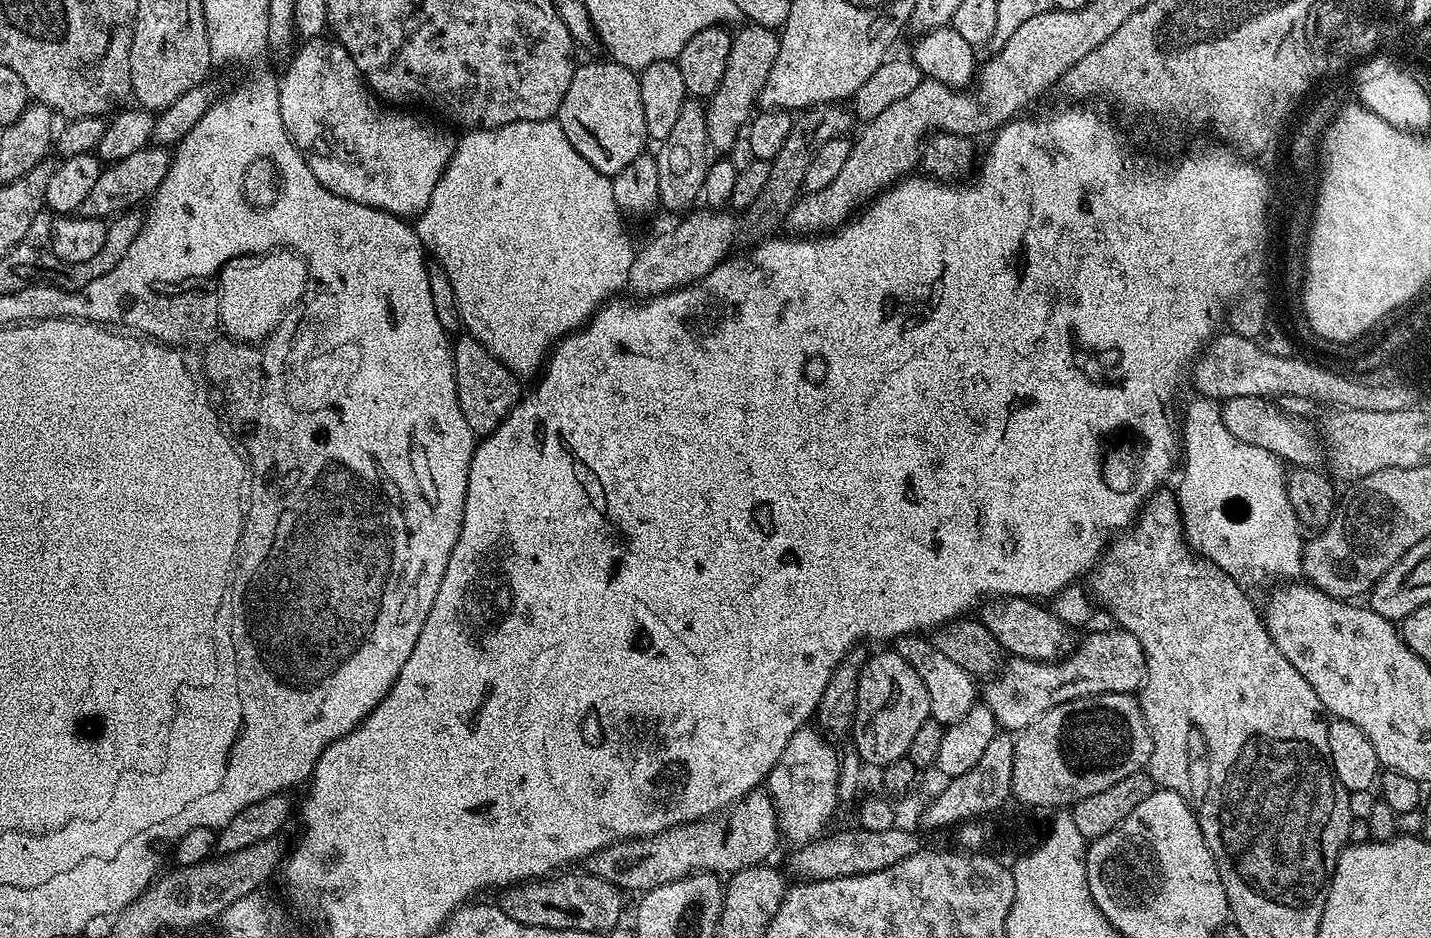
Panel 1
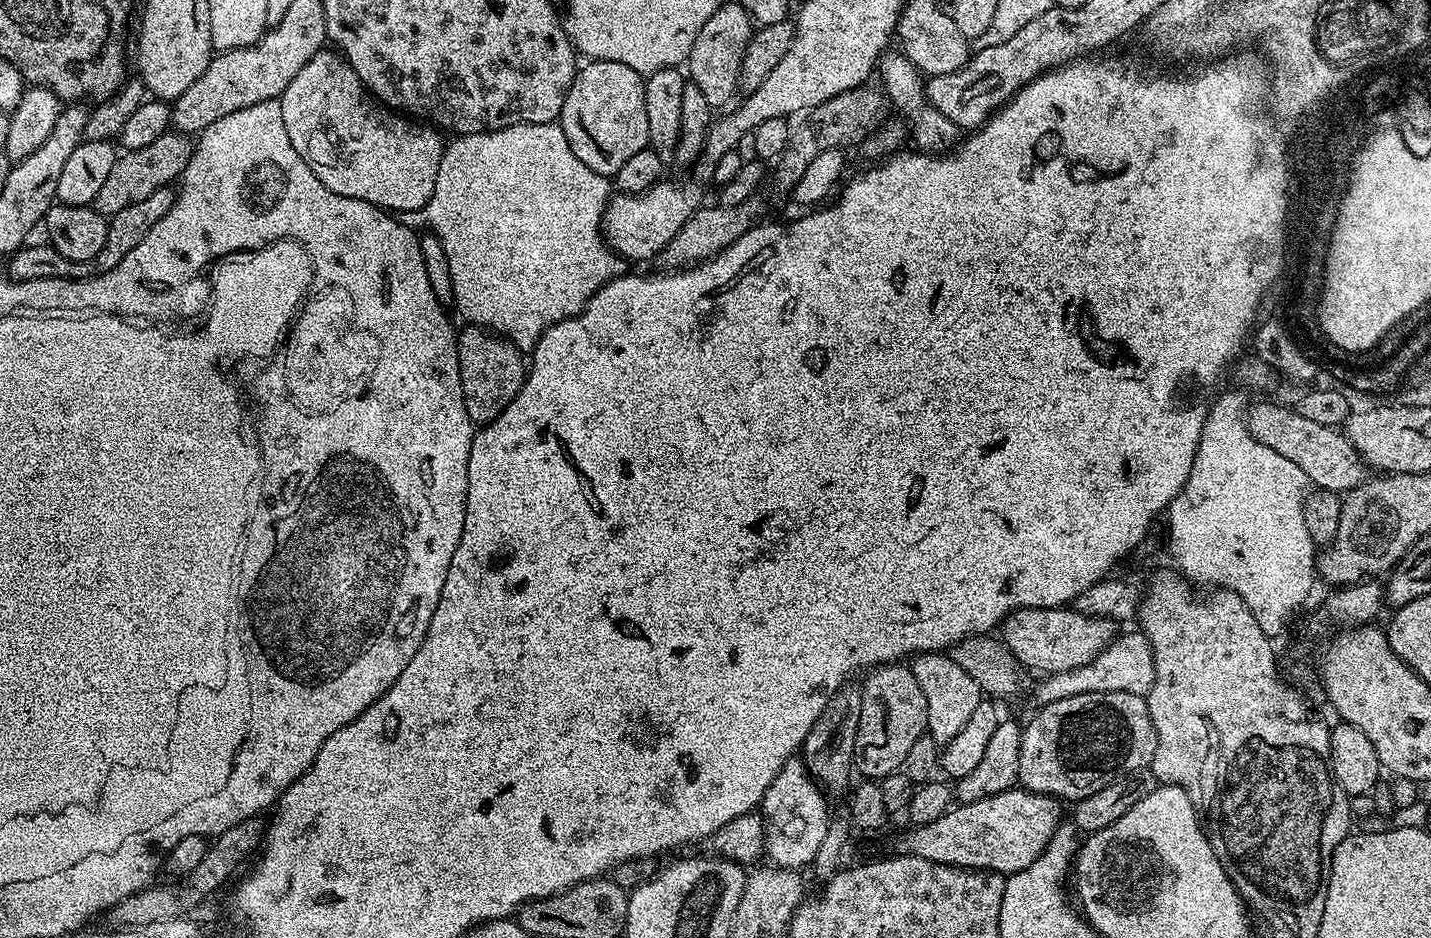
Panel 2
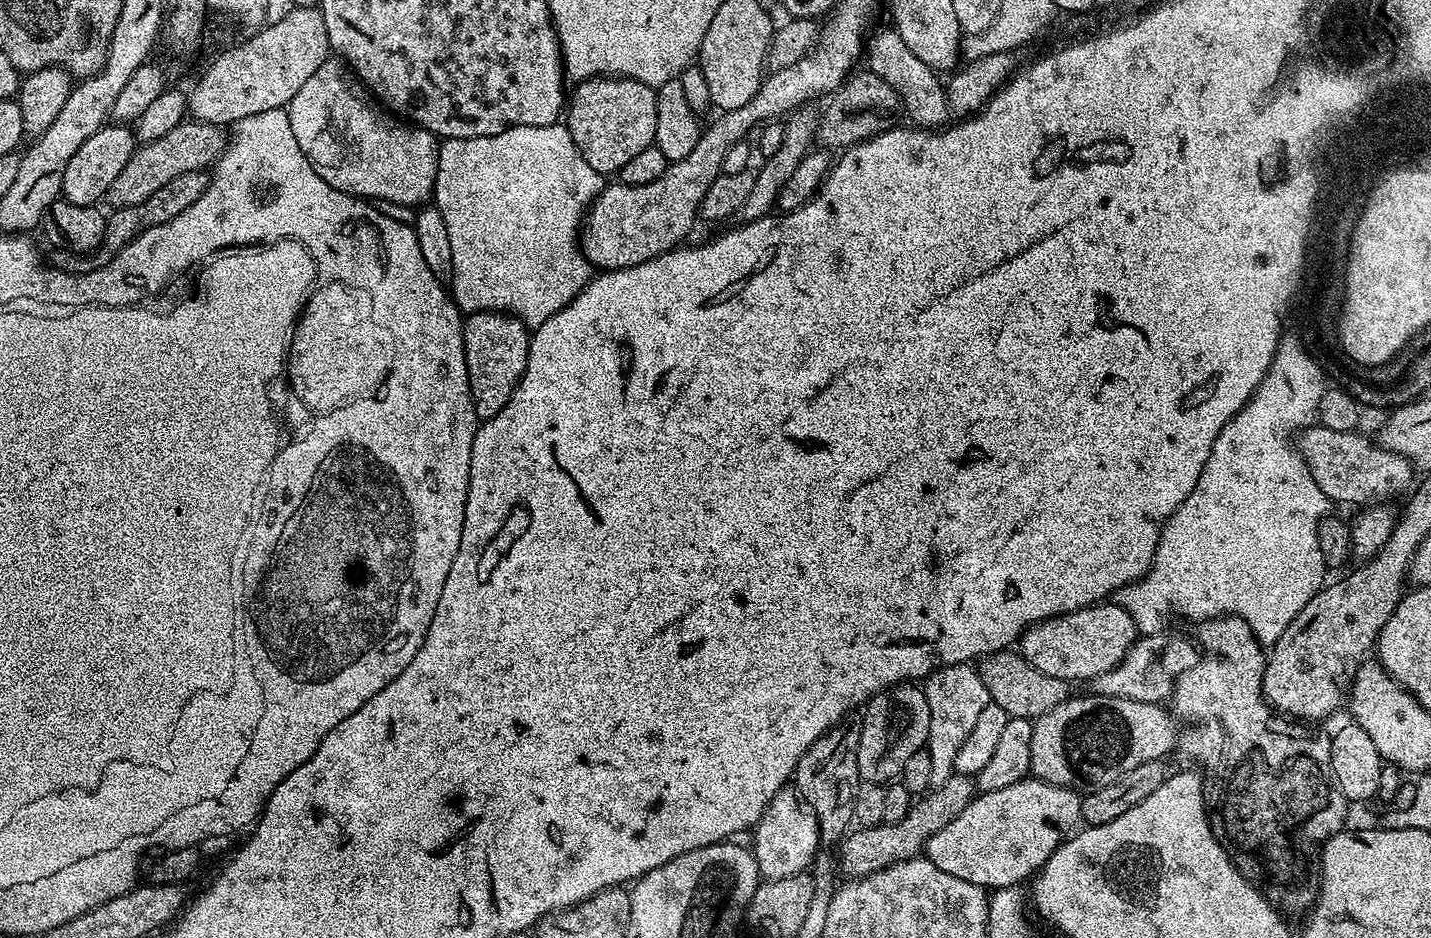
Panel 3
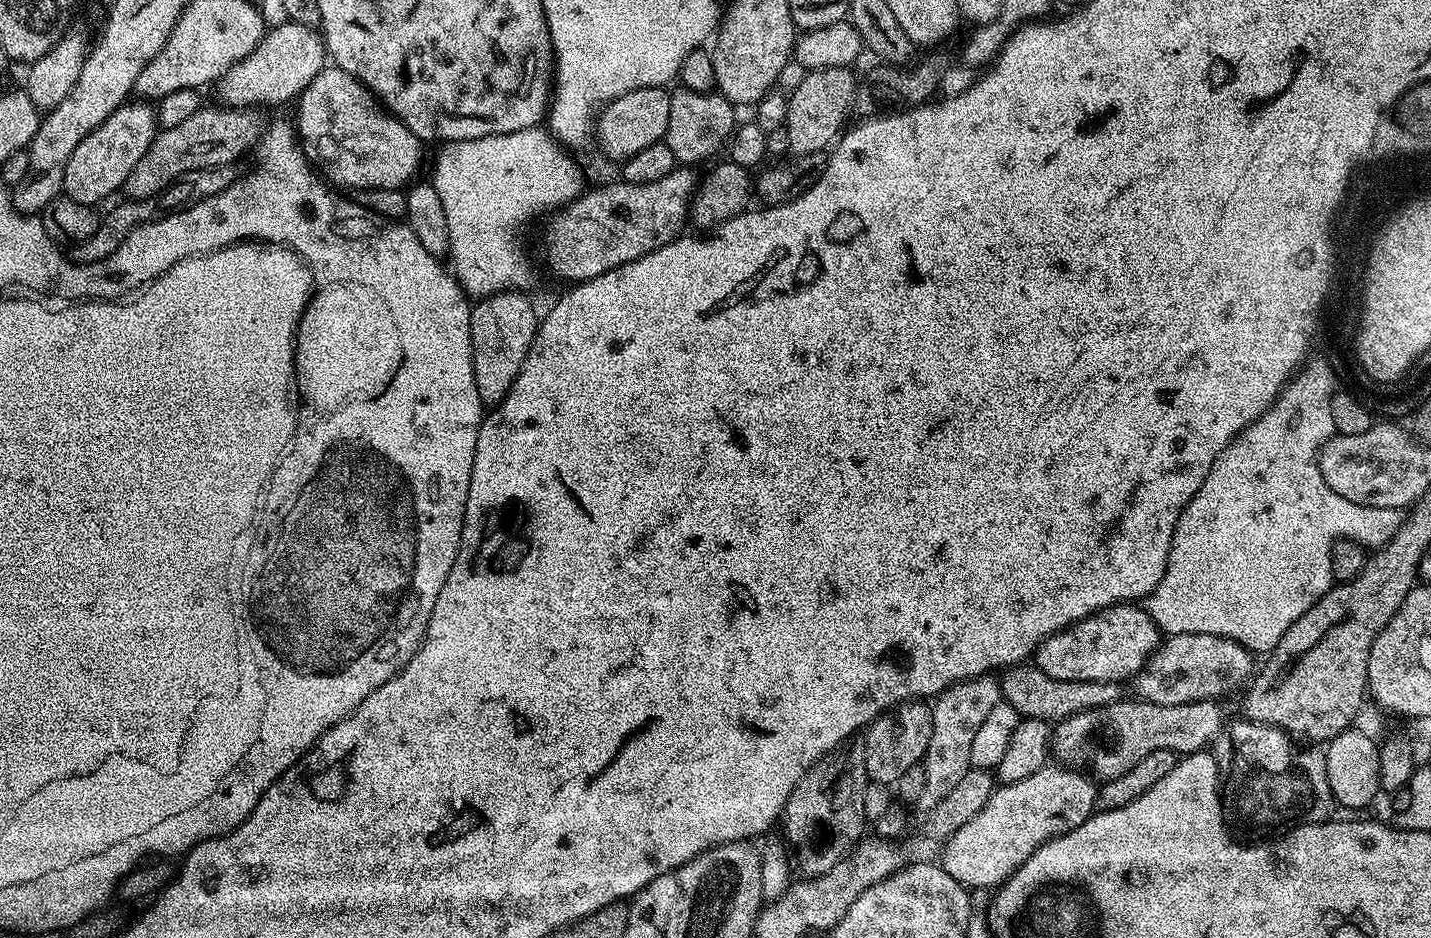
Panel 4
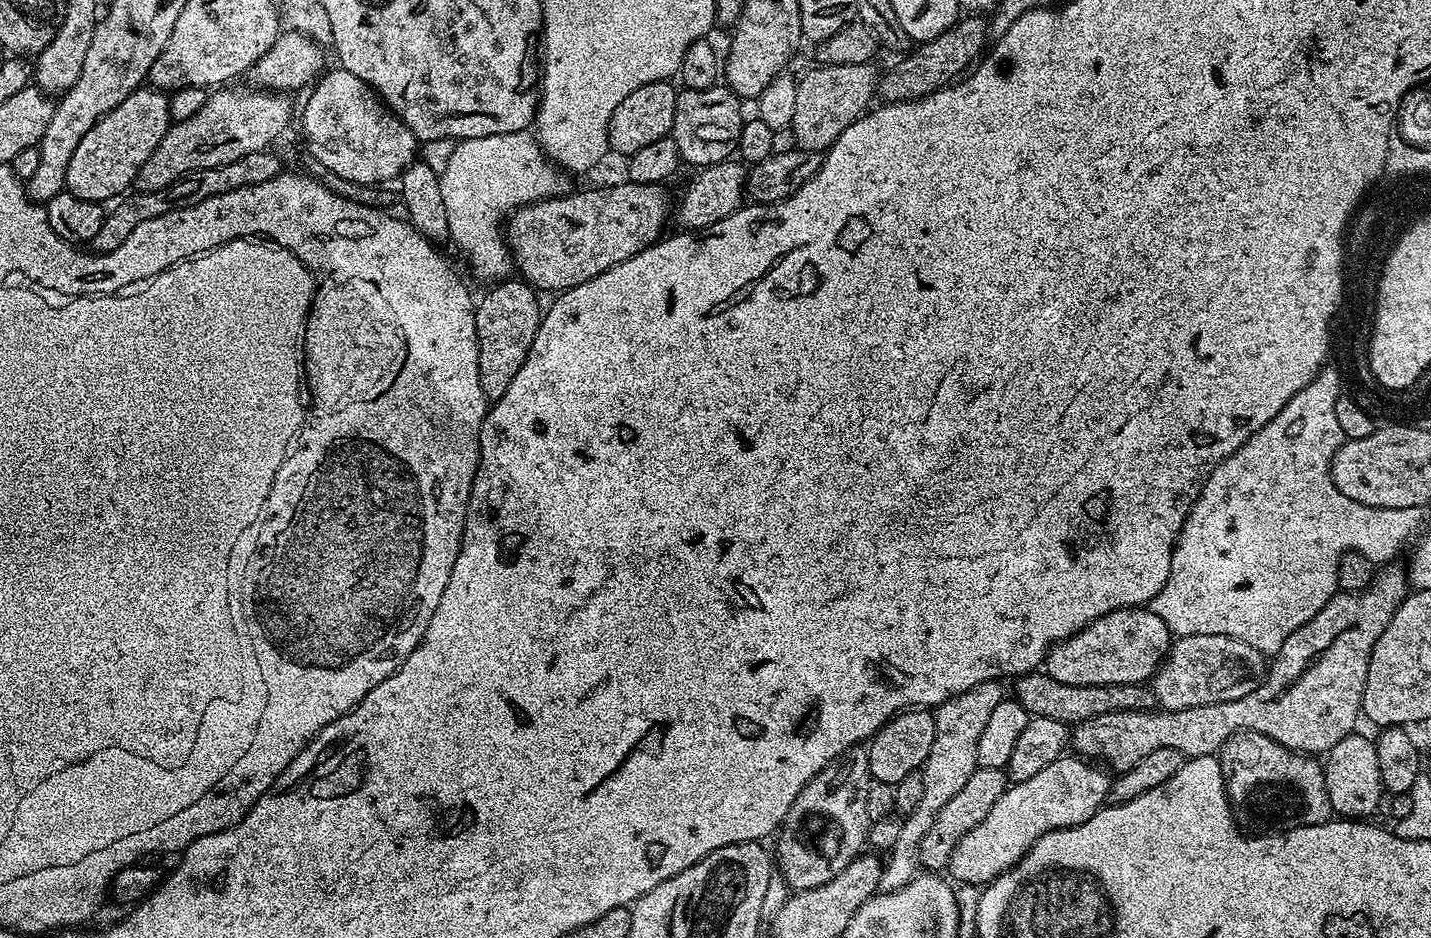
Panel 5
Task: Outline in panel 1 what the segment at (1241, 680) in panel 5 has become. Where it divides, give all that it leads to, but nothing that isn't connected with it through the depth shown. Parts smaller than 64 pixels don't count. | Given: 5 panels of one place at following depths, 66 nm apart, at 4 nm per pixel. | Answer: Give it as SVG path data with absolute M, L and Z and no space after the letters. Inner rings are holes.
M1112 626L1109 632L1092 632L1079 644L1080 641L1059 660L1012 658L1009 664L1007 661L1003 665L1000 680L991 681L992 696L996 700L987 701L1001 729L1019 730L1030 726L1030 722L1046 714L1046 710L1074 698L1107 692L1132 694L1143 685L1146 675L1144 651L1138 638L1125 628Z

